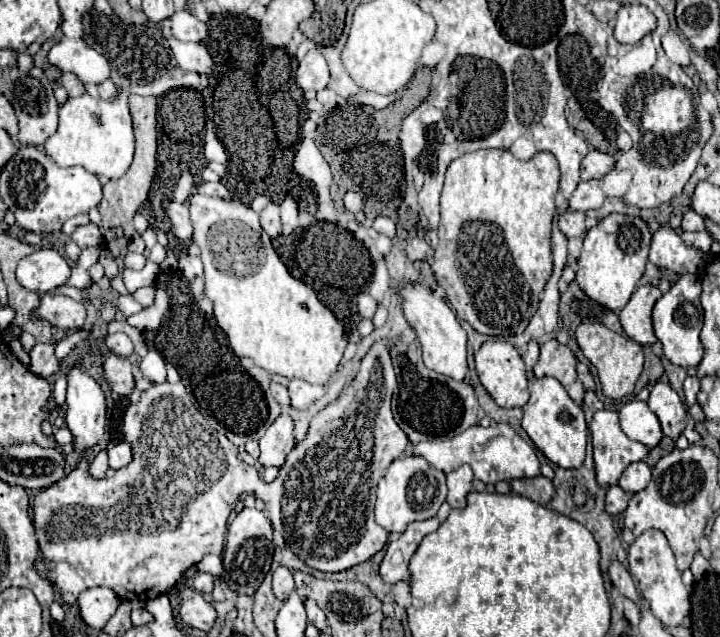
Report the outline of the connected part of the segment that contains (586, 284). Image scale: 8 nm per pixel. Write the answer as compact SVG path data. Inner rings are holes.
M613 212L601 218L593 228L585 232L577 270L577 284L581 284L581 290L591 300L597 300L597 304L609 310L621 310L629 302L631 294L635 292L645 272L649 246L651 246L651 230L641 216L627 216Z

